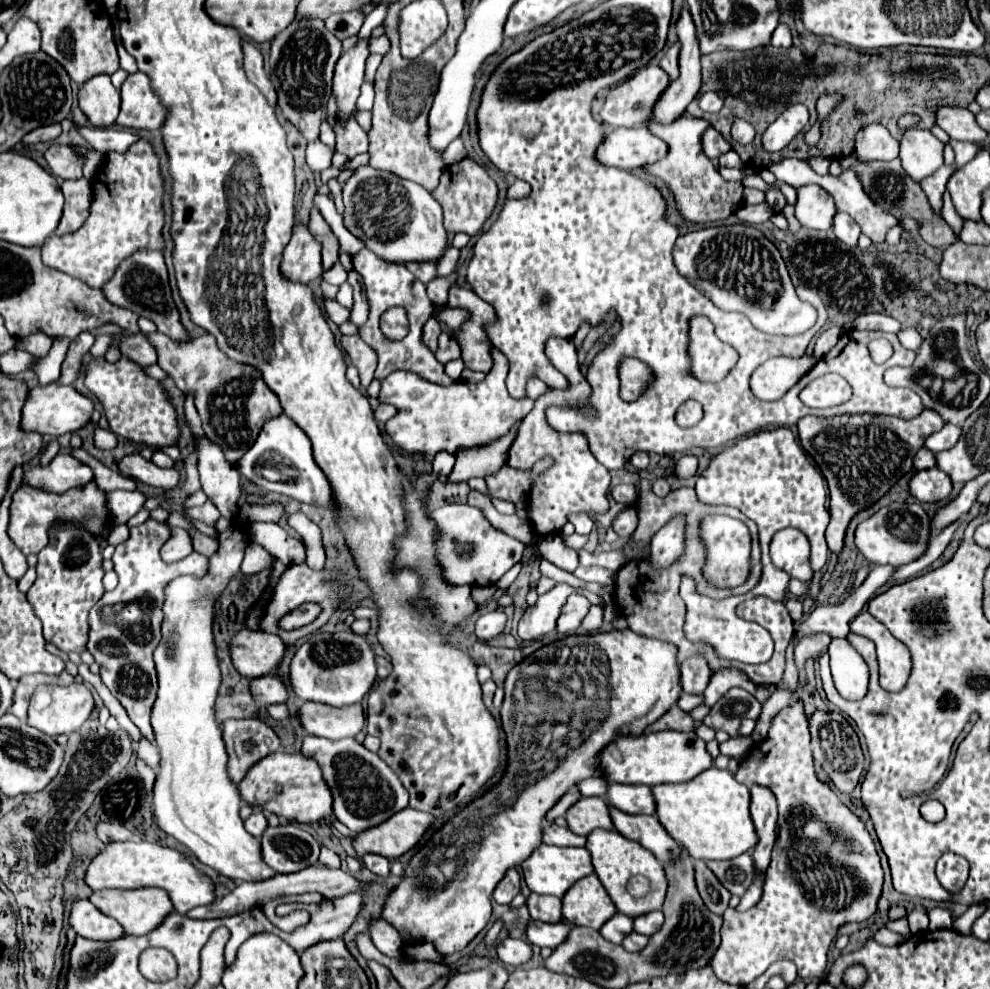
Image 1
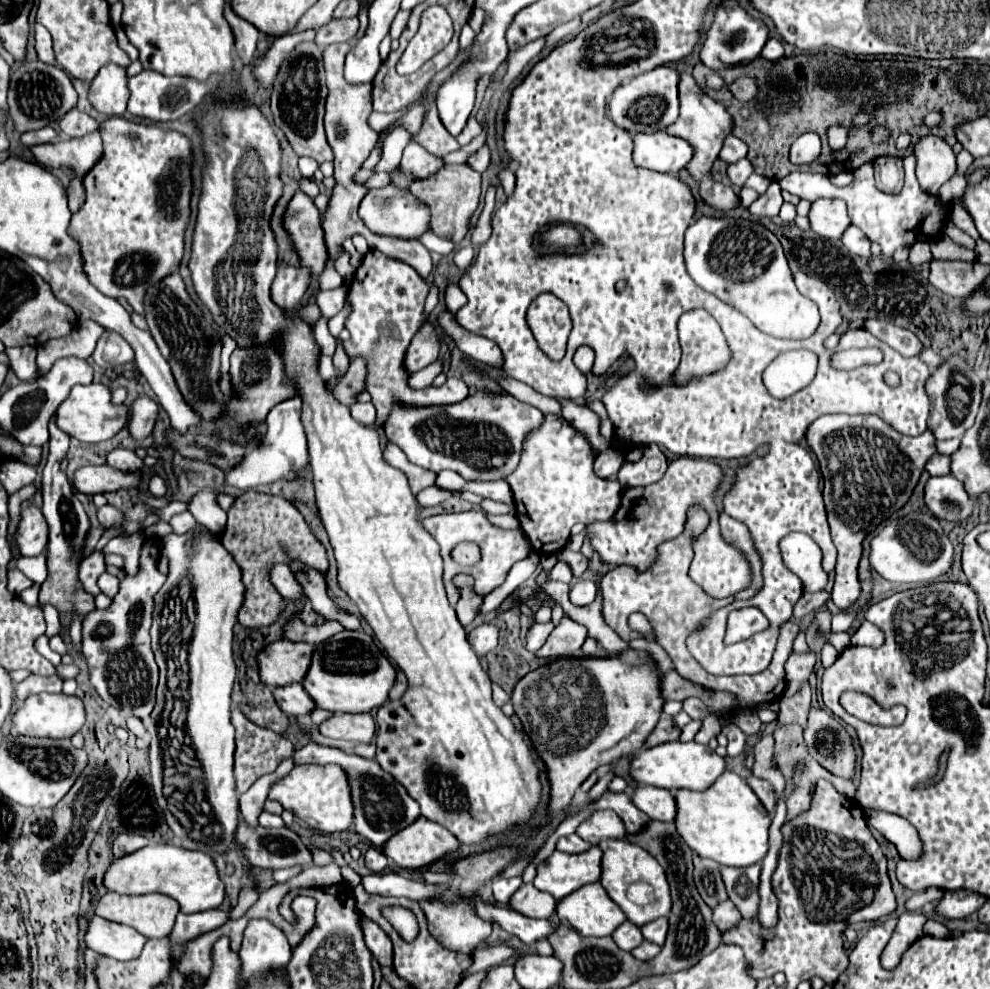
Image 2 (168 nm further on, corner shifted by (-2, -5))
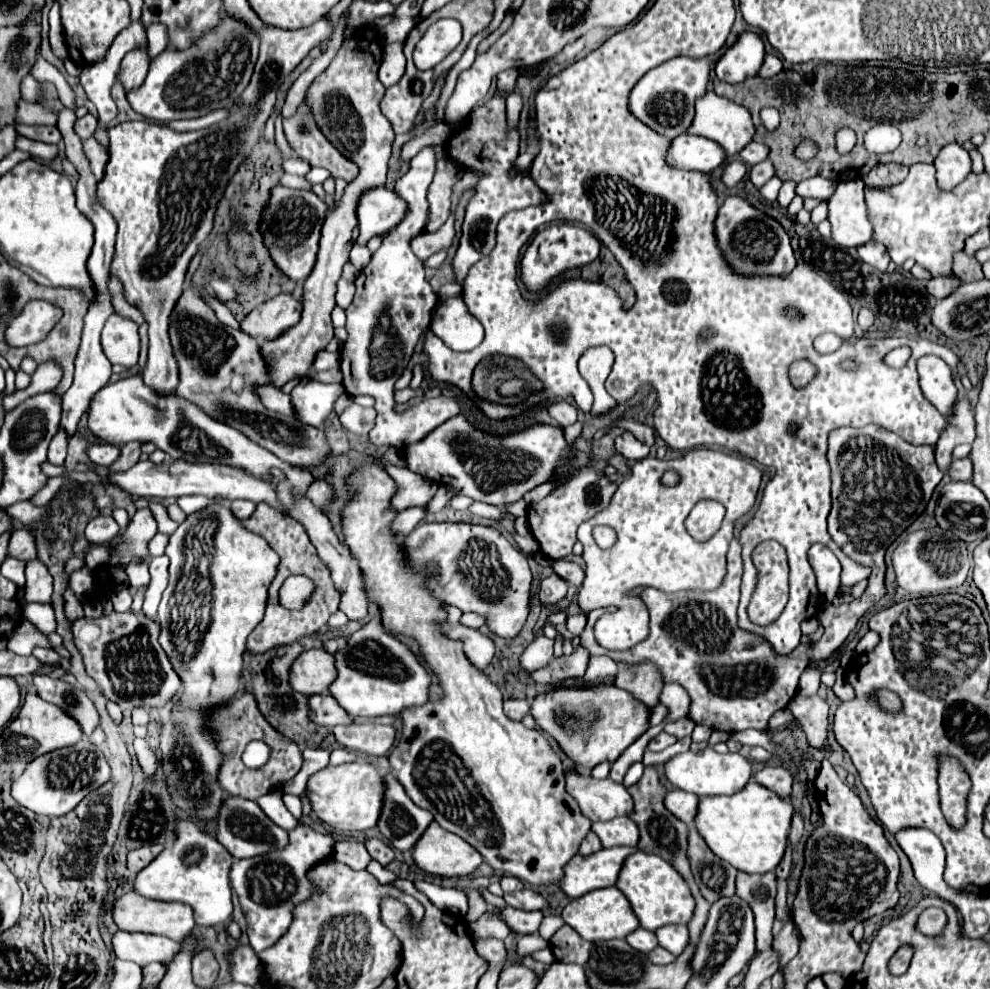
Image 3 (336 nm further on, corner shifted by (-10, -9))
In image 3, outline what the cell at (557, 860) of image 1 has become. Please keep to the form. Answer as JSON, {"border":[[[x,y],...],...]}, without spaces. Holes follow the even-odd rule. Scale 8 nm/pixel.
{"border":[[[612,847],[612,849],[600,849],[586,857],[576,855],[564,867],[560,889],[568,897],[582,897],[588,891],[616,885],[618,873],[626,857],[632,855],[634,851],[636,847]]]}

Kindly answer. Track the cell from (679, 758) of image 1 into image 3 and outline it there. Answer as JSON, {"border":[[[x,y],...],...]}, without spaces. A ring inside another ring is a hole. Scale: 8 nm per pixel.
{"border":[[[706,747],[704,751],[698,751],[698,753],[688,751],[688,753],[682,753],[670,759],[666,763],[666,777],[674,787],[696,793],[698,797],[734,795],[740,791],[740,787],[746,787],[746,783],[752,779],[752,763],[740,753],[720,755],[714,749]]]}

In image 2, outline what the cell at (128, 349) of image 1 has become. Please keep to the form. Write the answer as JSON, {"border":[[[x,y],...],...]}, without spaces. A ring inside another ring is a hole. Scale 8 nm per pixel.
{"border":[[[104,331],[102,337],[98,339],[96,351],[92,353],[92,359],[102,369],[114,369],[118,365],[132,363],[134,349],[126,343],[126,339],[122,339],[122,335],[118,335],[114,331]]]}

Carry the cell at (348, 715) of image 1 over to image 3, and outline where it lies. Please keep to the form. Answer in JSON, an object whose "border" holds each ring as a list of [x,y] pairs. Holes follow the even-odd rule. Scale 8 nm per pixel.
{"border":[[[362,723],[362,725],[336,725],[332,729],[336,741],[346,749],[366,753],[366,755],[386,755],[396,741],[396,729],[380,723]]]}

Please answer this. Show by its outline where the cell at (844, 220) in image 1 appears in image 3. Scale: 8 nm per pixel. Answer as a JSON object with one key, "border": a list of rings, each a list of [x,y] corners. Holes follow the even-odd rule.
{"border":[[[868,241],[862,247],[858,247],[858,255],[864,263],[872,265],[878,271],[886,271],[890,265],[890,255],[888,255],[886,247],[882,247],[882,243],[878,243],[878,241]]]}

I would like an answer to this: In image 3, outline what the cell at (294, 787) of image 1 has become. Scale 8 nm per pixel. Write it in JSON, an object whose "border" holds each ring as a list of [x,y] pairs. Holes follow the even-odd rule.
{"border":[[[346,763],[338,767],[326,767],[318,773],[314,773],[308,779],[308,795],[312,809],[316,815],[332,825],[336,831],[366,831],[370,827],[376,827],[378,813],[382,813],[382,797],[384,797],[384,775],[376,771],[370,763]]]}

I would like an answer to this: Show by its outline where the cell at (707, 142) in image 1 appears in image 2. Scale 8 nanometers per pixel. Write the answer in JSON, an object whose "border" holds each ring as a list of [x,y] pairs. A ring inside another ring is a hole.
{"border":[[[728,135],[728,137],[724,139],[724,143],[722,143],[720,159],[726,161],[726,163],[736,163],[738,159],[746,157],[746,151],[748,151],[748,147],[746,147],[744,141],[740,141],[740,139],[734,137],[734,135]]]}

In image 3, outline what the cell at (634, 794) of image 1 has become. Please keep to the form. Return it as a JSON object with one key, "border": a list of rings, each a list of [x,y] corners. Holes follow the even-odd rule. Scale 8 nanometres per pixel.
{"border":[[[672,789],[666,795],[664,803],[680,821],[684,821],[686,825],[692,825],[694,823],[694,815],[698,813],[698,801],[700,801],[700,797],[694,795],[694,793]]]}

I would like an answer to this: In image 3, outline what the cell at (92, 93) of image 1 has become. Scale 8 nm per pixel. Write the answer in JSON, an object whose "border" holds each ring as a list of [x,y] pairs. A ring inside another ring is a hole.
{"border":[[[148,47],[142,49],[134,49],[130,51],[120,65],[120,73],[118,79],[122,81],[124,89],[130,91],[132,87],[140,87],[142,79],[148,73],[148,65],[150,65],[150,55],[148,55]]]}

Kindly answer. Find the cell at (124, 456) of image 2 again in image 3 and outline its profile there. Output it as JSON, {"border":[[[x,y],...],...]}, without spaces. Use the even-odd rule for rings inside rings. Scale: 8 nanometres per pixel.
{"border":[[[94,443],[94,445],[88,445],[86,455],[94,465],[108,467],[118,459],[120,449],[116,445],[110,445],[110,443]]]}

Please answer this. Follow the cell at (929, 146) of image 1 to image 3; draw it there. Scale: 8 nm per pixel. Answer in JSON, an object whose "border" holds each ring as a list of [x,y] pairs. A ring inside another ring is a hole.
{"border":[[[946,145],[946,147],[942,147],[942,151],[938,153],[934,165],[936,165],[938,187],[944,189],[944,191],[954,189],[972,171],[970,153],[962,145]]]}

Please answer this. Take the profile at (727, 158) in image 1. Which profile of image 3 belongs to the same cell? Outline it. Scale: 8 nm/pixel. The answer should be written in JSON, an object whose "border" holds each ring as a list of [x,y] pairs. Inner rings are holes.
{"border":[[[766,159],[752,167],[750,181],[755,187],[760,188],[774,175],[774,168],[769,159]]]}

